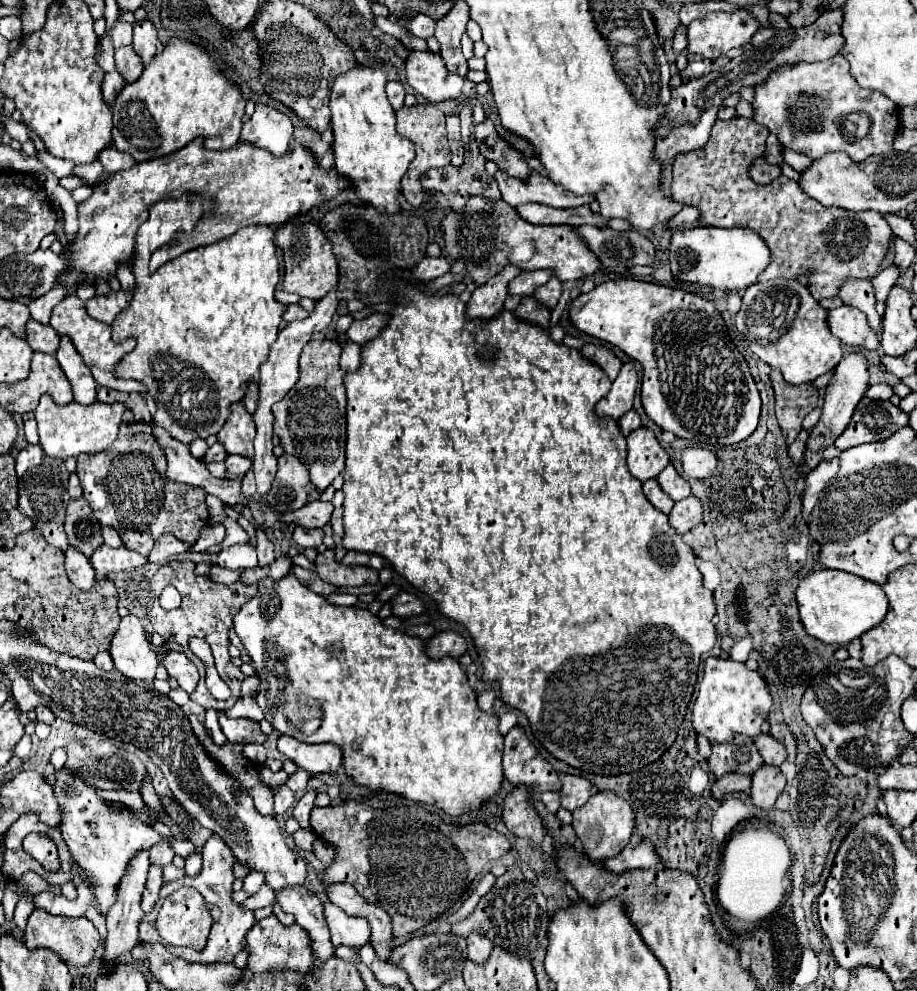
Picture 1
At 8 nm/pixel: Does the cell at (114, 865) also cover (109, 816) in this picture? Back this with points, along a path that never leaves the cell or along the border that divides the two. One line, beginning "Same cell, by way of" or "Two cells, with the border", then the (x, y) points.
Same cell, by way of (108, 840)

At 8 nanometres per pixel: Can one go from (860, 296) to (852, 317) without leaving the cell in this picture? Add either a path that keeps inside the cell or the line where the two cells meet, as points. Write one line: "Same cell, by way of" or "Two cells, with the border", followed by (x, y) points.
Two cells, with the border (844, 304), (852, 305), (863, 311), (867, 315), (871, 327), (876, 332), (879, 332)

